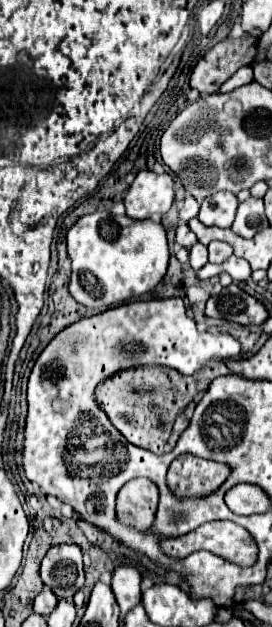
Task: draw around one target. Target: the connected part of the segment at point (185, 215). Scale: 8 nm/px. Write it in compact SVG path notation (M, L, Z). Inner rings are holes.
M188 196L188 198L184 200L182 210L180 210L180 220L182 220L182 222L188 222L190 218L196 218L196 216L198 216L198 208L200 208L200 204L198 204L192 196Z

